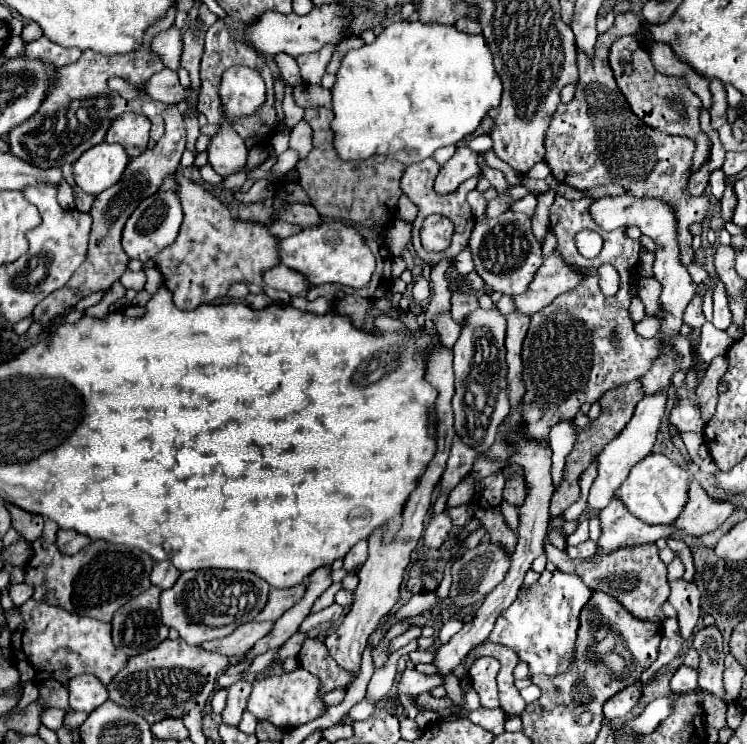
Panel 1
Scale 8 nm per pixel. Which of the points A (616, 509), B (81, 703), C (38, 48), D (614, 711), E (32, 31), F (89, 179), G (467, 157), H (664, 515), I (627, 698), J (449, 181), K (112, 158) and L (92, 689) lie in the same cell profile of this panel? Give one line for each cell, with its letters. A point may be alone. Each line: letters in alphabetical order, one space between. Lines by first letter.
A
B L
C
D I
E
F K
G J
H

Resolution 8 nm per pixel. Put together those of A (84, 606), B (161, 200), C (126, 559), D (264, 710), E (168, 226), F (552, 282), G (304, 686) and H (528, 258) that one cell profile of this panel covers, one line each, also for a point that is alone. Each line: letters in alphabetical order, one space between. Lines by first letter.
A C
B E
D G
F
H

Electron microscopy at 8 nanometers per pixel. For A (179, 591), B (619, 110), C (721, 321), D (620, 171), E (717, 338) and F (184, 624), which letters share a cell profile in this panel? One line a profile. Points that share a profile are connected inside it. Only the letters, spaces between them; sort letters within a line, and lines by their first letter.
A F
B D
C
E

